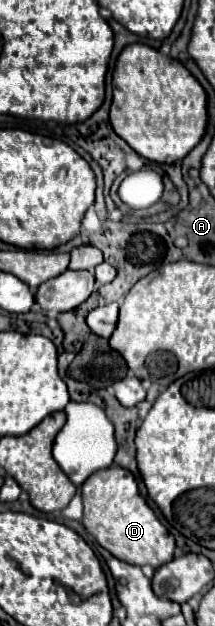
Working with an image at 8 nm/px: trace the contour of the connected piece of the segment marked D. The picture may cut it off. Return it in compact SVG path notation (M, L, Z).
M113 465L105 471L97 471L97 475L91 475L91 479L81 485L81 499L85 529L117 559L125 559L137 567L151 565L155 569L173 559L173 535L169 535L169 531L139 495L137 483L127 469Z

